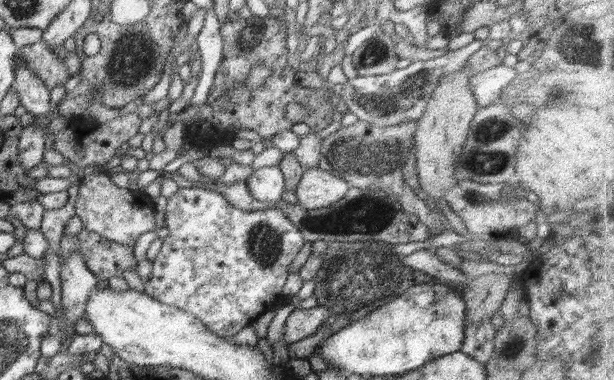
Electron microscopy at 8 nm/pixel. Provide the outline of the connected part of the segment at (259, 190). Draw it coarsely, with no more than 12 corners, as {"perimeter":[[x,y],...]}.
{"perimeter":[[266,166],[248,174],[250,196],[275,203],[284,192],[284,173]]}

